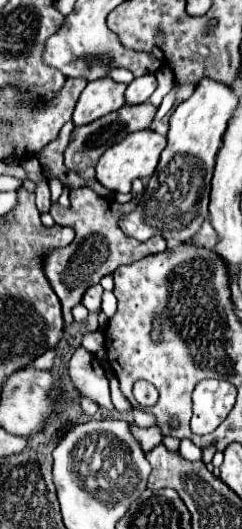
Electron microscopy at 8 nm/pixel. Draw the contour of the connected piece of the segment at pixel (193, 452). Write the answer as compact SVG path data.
M181 440L179 454L181 454L183 458L187 458L187 460L193 460L193 462L203 458L203 456L201 456L201 448L199 448L199 446L195 446L191 440Z

